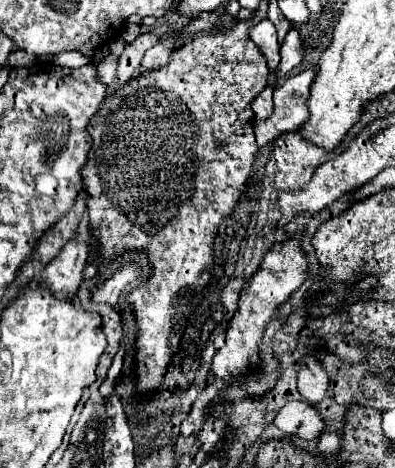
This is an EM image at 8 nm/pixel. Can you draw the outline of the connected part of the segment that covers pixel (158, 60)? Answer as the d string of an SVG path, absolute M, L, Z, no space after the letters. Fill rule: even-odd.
M181 35L173 37L173 39L165 39L165 41L159 41L153 49L149 49L143 57L143 63L141 67L143 69L153 69L153 67L159 67L159 65L165 65L169 61L169 55L173 49L177 49L177 43L175 39L179 39Z

